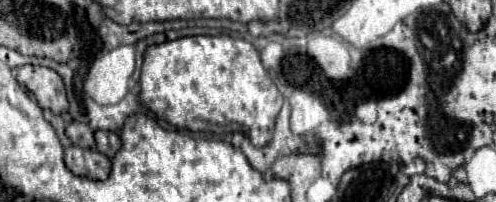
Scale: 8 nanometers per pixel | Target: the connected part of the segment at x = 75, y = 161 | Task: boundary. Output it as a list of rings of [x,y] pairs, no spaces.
[[[65,148],[65,166],[75,176],[85,176],[91,180],[107,180],[111,174],[111,160],[105,154],[91,148]]]

